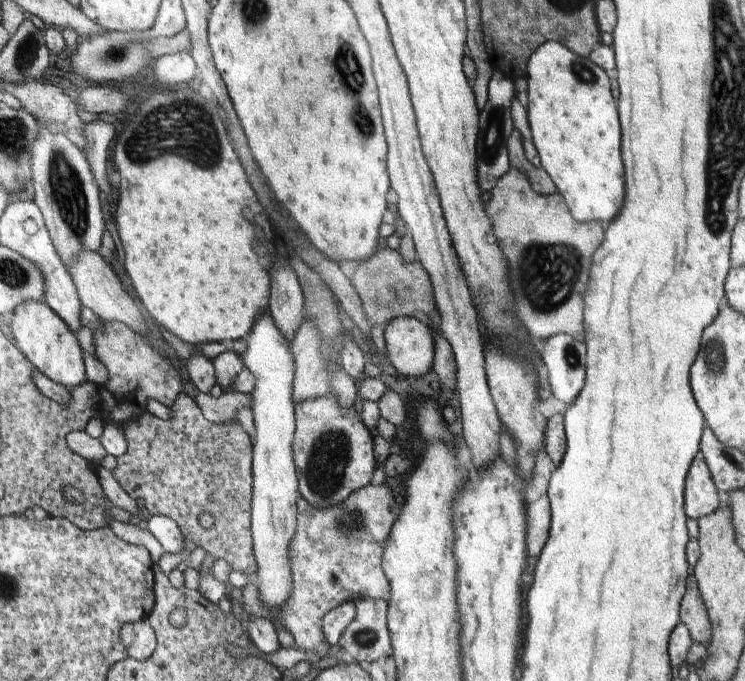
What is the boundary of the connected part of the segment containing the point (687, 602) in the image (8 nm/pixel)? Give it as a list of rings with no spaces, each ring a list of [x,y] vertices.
[[[687,576],[685,580],[685,594],[681,598],[681,608],[679,608],[679,624],[687,628],[693,644],[701,644],[705,648],[709,646],[711,622],[707,618],[701,594],[697,590],[695,576]]]

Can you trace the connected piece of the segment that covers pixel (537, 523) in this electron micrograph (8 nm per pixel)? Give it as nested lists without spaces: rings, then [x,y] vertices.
[[[541,494],[535,502],[527,504],[527,534],[525,534],[525,550],[527,556],[539,556],[547,538],[549,538],[551,510],[547,494]]]

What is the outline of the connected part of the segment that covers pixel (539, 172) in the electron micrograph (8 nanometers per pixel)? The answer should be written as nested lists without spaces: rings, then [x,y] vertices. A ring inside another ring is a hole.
[[[517,128],[511,130],[509,138],[507,138],[507,158],[509,158],[509,166],[517,168],[529,182],[531,190],[537,192],[537,194],[543,194],[543,196],[551,196],[551,194],[557,194],[555,186],[551,184],[549,176],[543,172],[543,168],[533,168],[527,160],[525,160],[525,154],[523,154],[523,140],[521,140],[521,134],[517,132]]]

